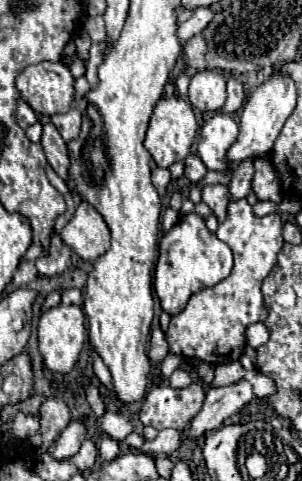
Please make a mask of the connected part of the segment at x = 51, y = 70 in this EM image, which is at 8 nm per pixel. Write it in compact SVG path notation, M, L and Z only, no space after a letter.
M40 62L24 68L16 88L38 116L68 112L74 106L74 78L64 62Z

